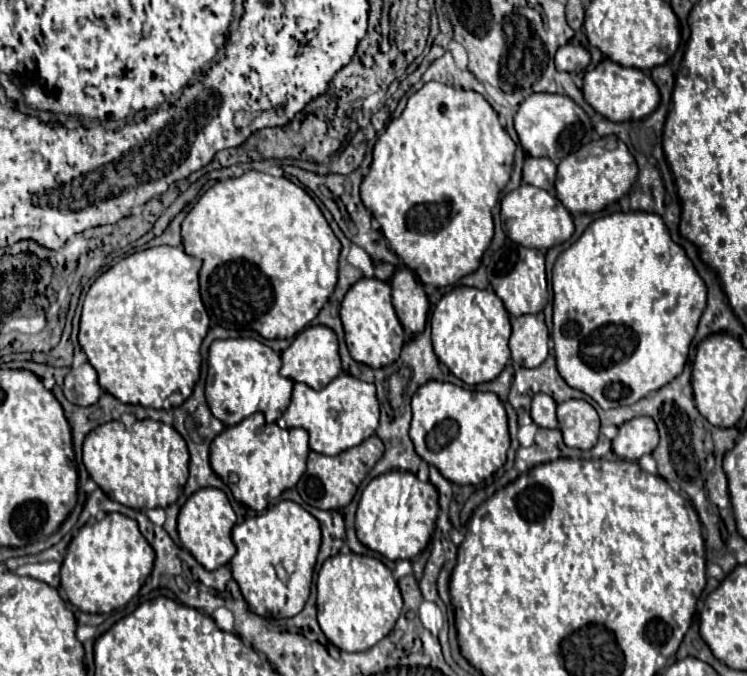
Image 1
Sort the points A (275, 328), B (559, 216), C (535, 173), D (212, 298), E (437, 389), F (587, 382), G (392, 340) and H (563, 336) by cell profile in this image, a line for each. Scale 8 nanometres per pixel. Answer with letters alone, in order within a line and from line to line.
A D
B
C
E
F H
G

